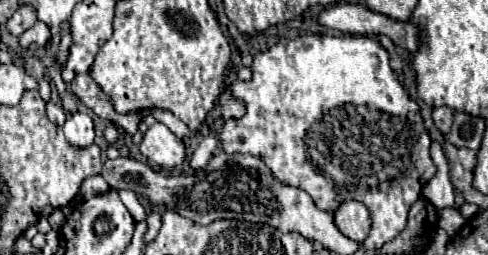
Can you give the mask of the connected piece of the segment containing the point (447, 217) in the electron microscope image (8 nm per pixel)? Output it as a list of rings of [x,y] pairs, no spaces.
[[[446,207],[446,209],[440,209],[438,213],[440,213],[440,221],[438,221],[438,225],[440,225],[450,237],[452,237],[452,235],[462,227],[462,223],[464,223],[464,217],[460,215],[458,209]]]

